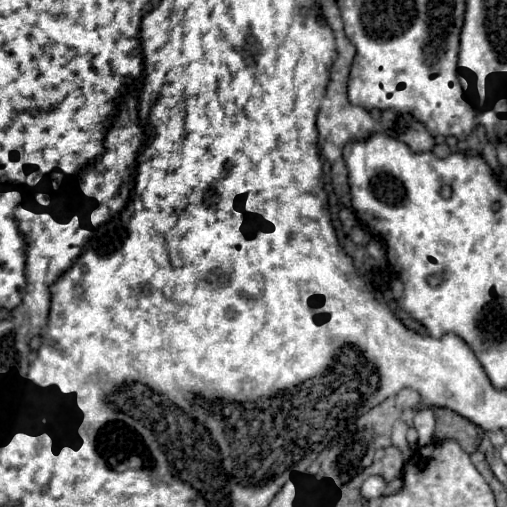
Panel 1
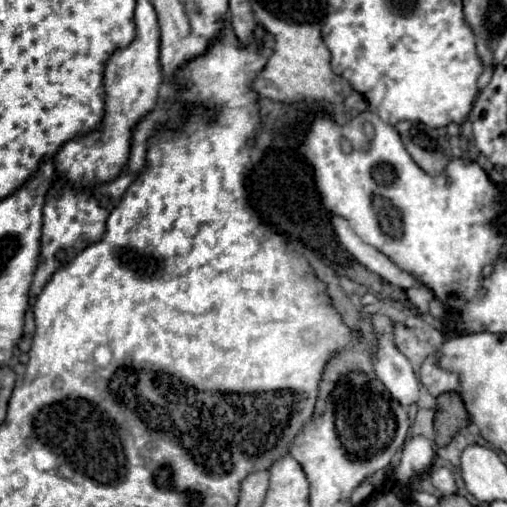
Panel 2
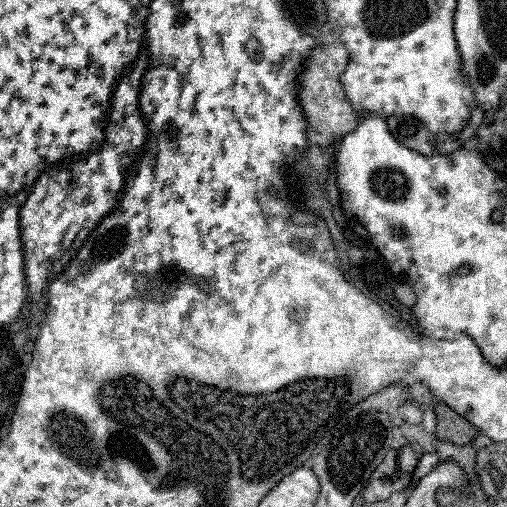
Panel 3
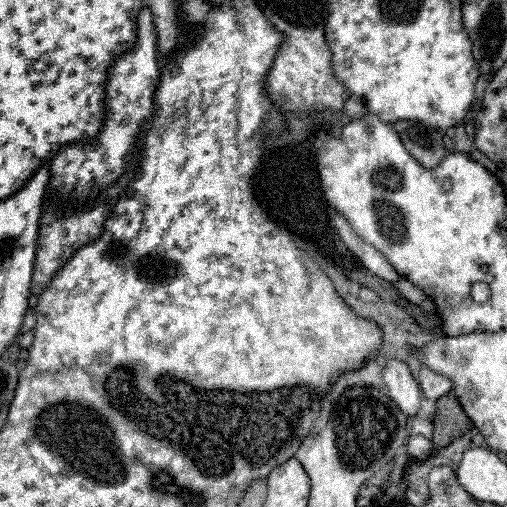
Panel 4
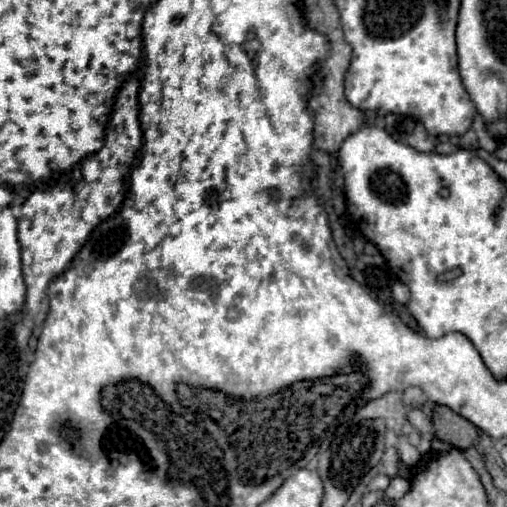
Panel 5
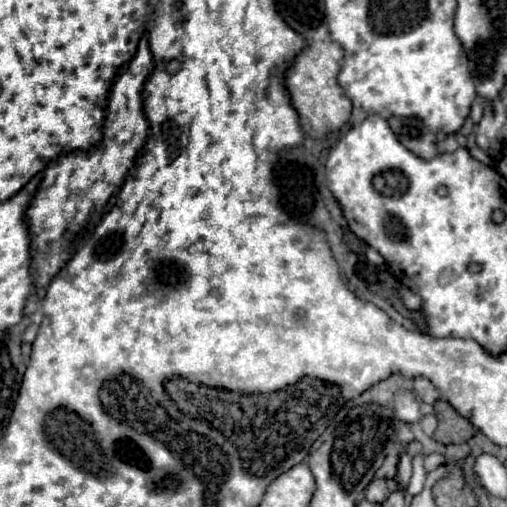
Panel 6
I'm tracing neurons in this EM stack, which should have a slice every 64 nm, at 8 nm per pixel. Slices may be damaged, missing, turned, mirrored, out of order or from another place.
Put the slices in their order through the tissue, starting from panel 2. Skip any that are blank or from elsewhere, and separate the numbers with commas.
2, 4, 6, 3, 5, 1

